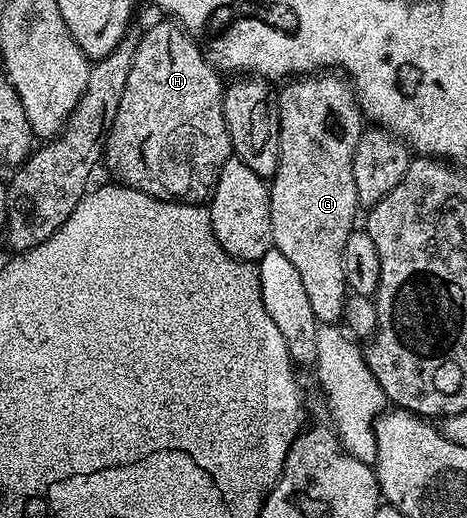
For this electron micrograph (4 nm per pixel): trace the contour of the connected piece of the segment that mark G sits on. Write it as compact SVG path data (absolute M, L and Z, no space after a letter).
M308 73L292 78L278 88L277 98L279 101L279 164L275 178L270 180L269 190L271 193L271 224L273 225L273 237L271 242L274 250L285 253L293 265L293 271L301 273L301 281L305 284L305 294L309 297L309 305L313 305L315 319L323 325L335 325L344 318L344 307L349 296L347 278L343 268L343 250L349 241L351 232L356 230L355 211L360 210L357 201L357 185L353 185L353 153L359 144L359 138L365 130L365 116L359 109L359 101L355 98L355 88L342 74L339 73Z

